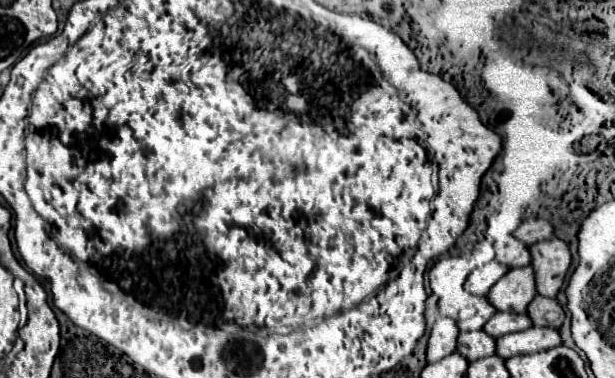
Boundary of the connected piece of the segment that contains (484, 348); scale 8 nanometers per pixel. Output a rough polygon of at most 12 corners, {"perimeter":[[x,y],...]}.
{"perimeter":[[485,331],[459,333],[455,353],[477,361],[495,355]]}

